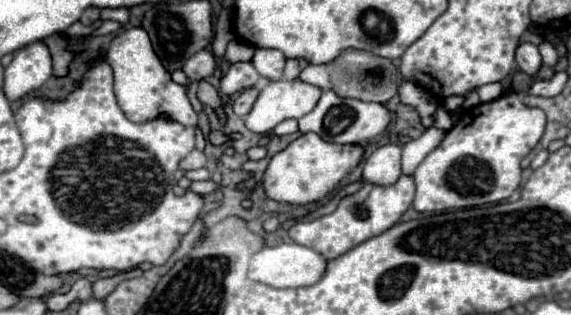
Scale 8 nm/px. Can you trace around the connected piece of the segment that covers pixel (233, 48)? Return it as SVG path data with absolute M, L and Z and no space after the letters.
M231 41L227 45L227 53L225 53L225 59L251 59L255 53L255 49L251 45L243 45L243 43L237 43L237 41Z

